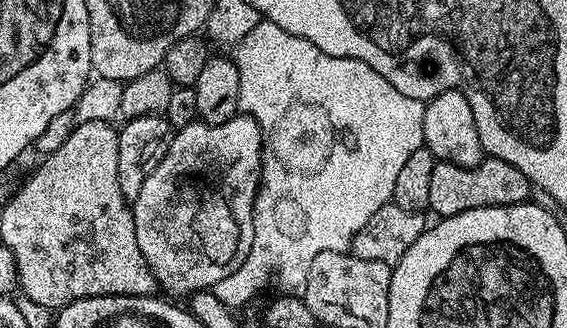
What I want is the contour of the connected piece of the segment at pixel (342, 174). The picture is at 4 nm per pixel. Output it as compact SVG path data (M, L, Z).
M262 19L246 37L243 37L241 42L236 45L235 51L237 51L235 63L239 70L240 111L253 116L254 122L261 127L259 183L256 185L256 188L258 187L257 197L253 200L251 250L245 261L239 266L239 270L227 274L227 278L214 284L211 291L215 294L215 298L219 298L219 302L223 302L228 308L237 310L240 309L240 304L245 304L252 296L259 295L268 284L277 288L273 290L281 294L300 293L307 282L311 262L315 262L315 258L319 258L319 254L324 252L346 251L350 247L354 234L363 230L367 218L371 218L371 214L375 214L375 210L379 210L385 204L390 203L393 183L403 166L403 162L407 162L407 157L405 157L405 148L397 148L397 152L389 152L389 148L385 148L385 152L381 152L381 136L385 136L385 128L389 128L389 120L381 120L381 124L365 124L365 128L357 128L357 112L361 112L361 104L357 104L357 100L353 100L353 104L349 104L349 64L345 64L345 58L323 54L323 50L319 50L314 44L304 40L302 36L287 34L287 30L275 26L267 19Z

